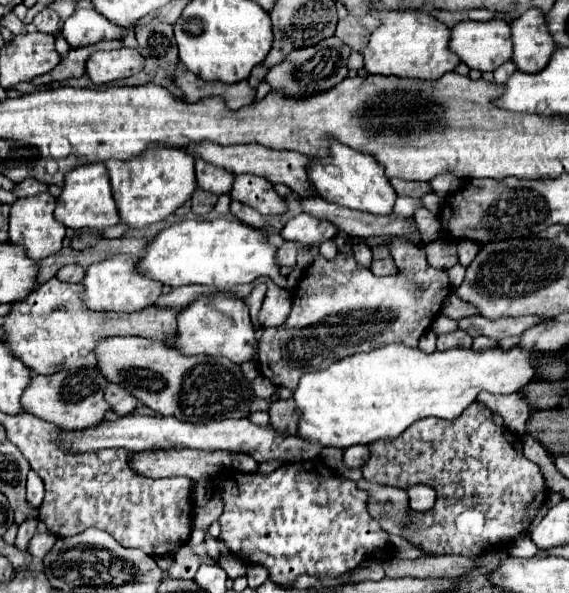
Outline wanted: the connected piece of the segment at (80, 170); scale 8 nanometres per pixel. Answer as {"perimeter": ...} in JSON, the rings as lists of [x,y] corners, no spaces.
{"perimeter":[[[103,163],[81,165],[65,175],[65,183],[61,185],[61,195],[55,207],[55,219],[65,227],[73,227],[73,229],[105,229],[119,223],[117,207],[109,187],[107,169]]]}

